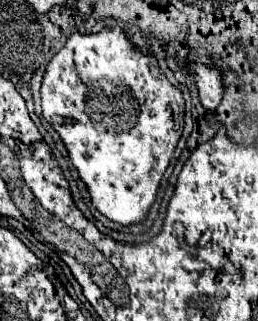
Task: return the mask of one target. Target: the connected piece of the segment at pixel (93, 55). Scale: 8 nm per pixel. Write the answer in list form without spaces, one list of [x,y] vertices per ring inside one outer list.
[[[105,27],[95,35],[73,33],[65,47],[49,61],[41,83],[43,117],[63,139],[71,163],[79,171],[81,181],[87,185],[93,197],[93,205],[105,217],[121,225],[133,225],[147,217],[161,177],[181,137],[181,129],[175,127],[173,105],[183,109],[183,93],[169,83],[165,73],[159,69],[157,59],[147,57],[153,55],[135,47],[121,27]]]

